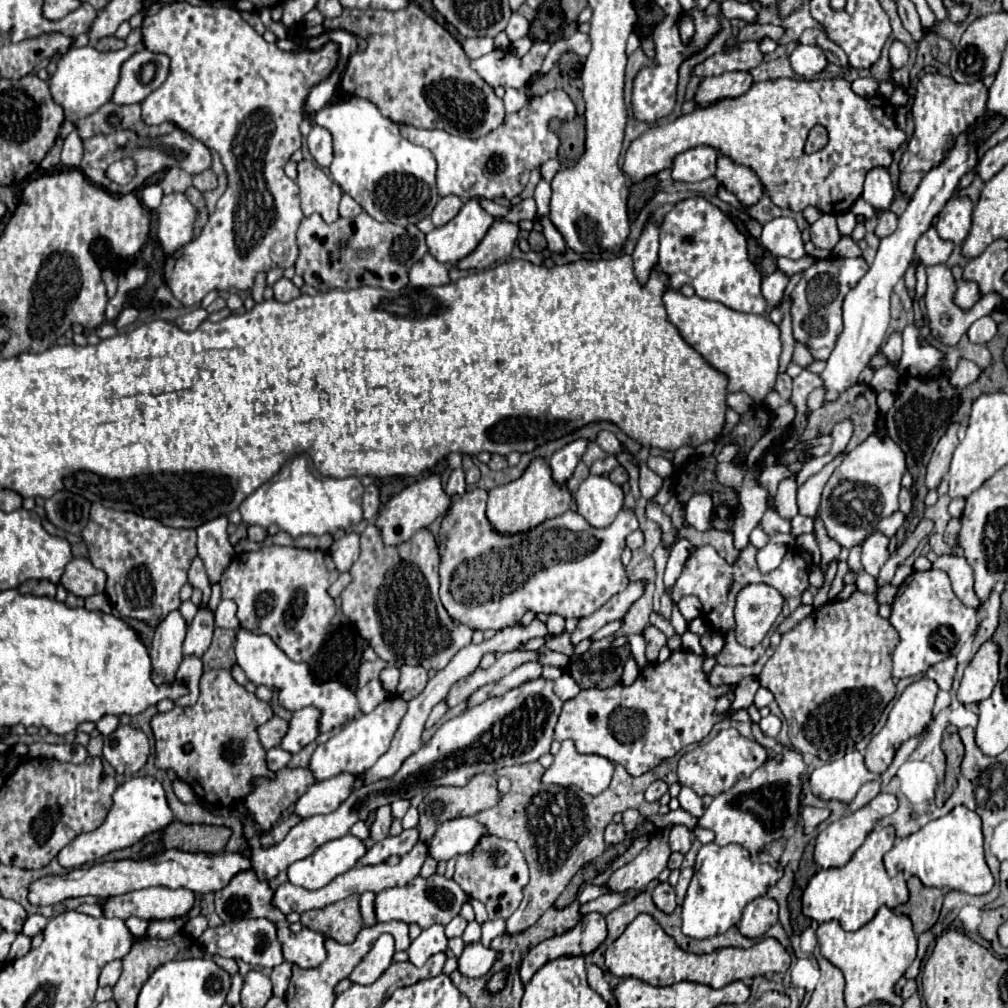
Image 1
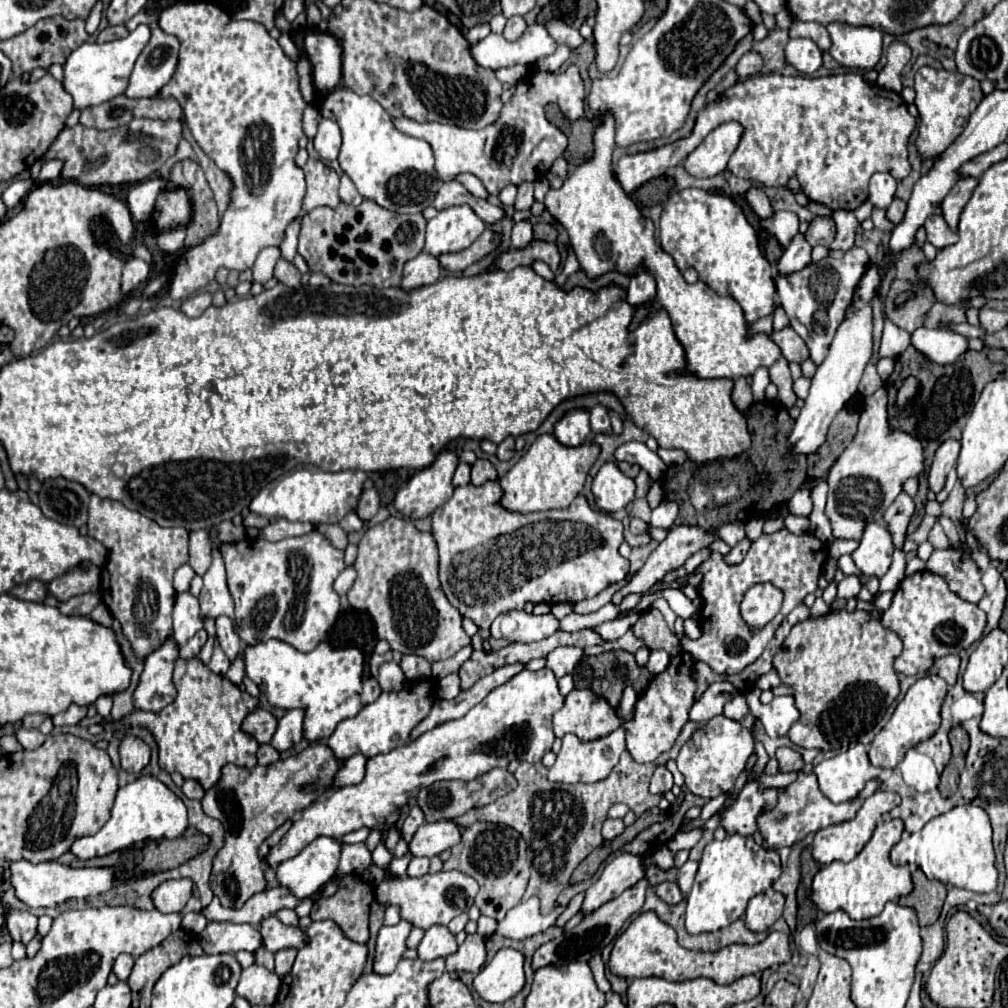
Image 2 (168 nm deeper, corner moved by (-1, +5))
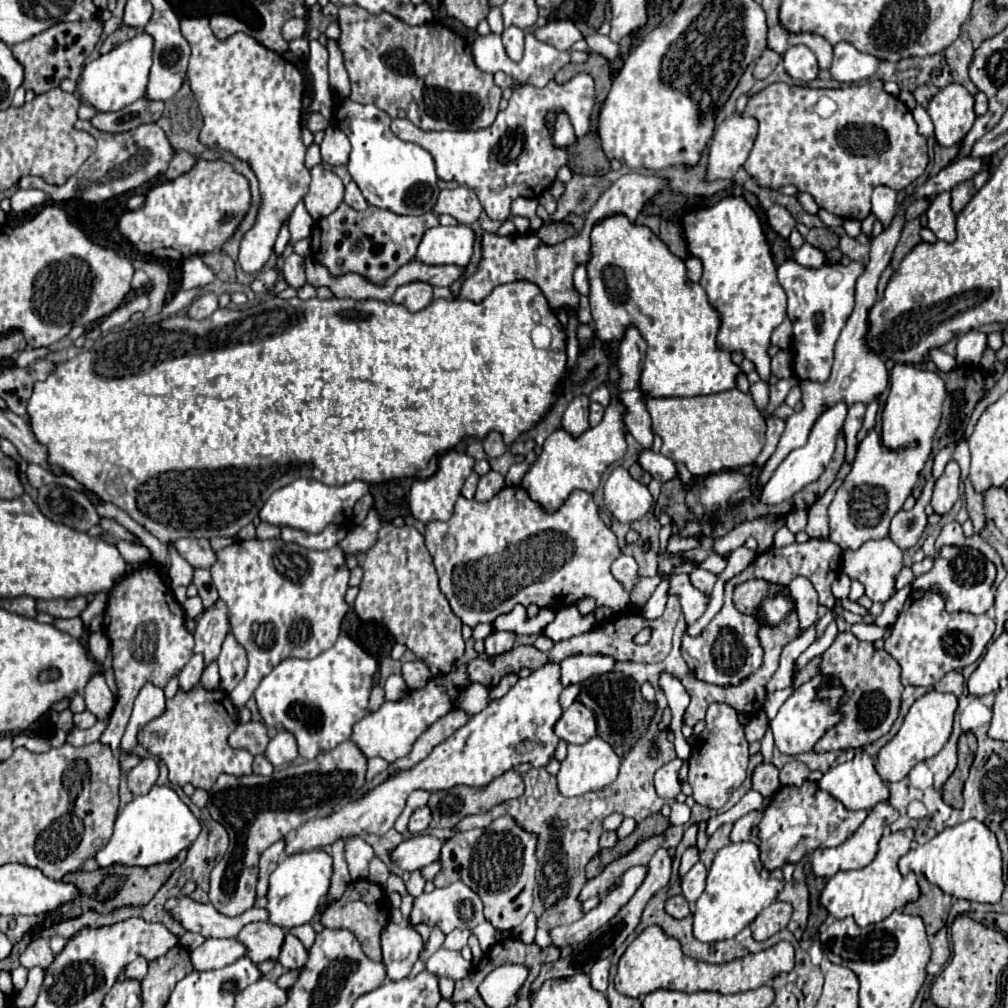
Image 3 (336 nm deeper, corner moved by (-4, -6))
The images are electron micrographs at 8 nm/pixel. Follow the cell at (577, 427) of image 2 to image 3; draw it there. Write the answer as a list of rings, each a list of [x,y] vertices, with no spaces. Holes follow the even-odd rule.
[[[580,395],[580,397],[574,397],[568,409],[564,411],[560,427],[568,431],[572,437],[580,437],[588,429],[588,405],[590,405],[590,399],[586,395]]]

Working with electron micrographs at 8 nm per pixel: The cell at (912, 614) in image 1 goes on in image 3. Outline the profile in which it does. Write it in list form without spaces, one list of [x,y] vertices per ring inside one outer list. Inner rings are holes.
[[[916,589],[910,595],[910,603],[892,625],[892,633],[886,639],[884,649],[900,663],[902,685],[932,687],[948,671],[964,669],[966,665],[974,663],[982,655],[992,635],[994,621],[988,615],[948,613],[944,609],[944,599],[940,597],[940,593]]]

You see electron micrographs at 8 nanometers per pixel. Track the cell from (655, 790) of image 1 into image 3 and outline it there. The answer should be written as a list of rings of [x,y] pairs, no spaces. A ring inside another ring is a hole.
[[[674,759],[668,765],[660,767],[654,775],[654,783],[656,783],[656,793],[662,799],[676,799],[682,791],[680,783],[678,783],[678,771],[682,767],[682,759]]]

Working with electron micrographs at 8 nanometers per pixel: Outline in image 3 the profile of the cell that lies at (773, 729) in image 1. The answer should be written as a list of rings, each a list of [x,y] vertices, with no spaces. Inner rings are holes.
[[[820,675],[812,677],[808,683],[798,687],[786,699],[786,703],[780,707],[778,715],[770,721],[770,727],[774,733],[774,743],[786,755],[798,755],[804,751],[812,751],[814,743],[824,735],[824,731],[840,721],[840,711],[838,711],[840,703],[838,701],[842,697],[842,689],[834,681],[834,687],[814,691],[814,687],[818,687],[818,683],[820,683]]]

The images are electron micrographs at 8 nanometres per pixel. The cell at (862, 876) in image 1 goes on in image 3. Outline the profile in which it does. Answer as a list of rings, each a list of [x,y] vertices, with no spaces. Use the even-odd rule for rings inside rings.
[[[904,829],[904,831],[884,835],[880,839],[880,849],[876,853],[876,859],[868,867],[864,867],[860,871],[838,871],[826,883],[826,887],[824,887],[824,891],[820,895],[820,903],[836,919],[854,917],[856,925],[864,927],[864,925],[878,923],[878,921],[886,919],[892,911],[902,909],[904,905],[916,901],[918,895],[920,895],[916,877],[914,875],[912,877],[910,875],[902,877],[900,871],[898,871],[898,859],[910,851],[912,839],[914,839],[912,829]]]

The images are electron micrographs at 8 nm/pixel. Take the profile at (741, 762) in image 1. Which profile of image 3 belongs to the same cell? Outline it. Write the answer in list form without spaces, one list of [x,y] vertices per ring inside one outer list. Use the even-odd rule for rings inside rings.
[[[712,703],[708,707],[706,713],[706,727],[704,731],[698,735],[698,739],[692,745],[692,753],[688,759],[688,783],[692,787],[692,797],[698,805],[704,805],[708,809],[720,809],[732,795],[734,789],[738,789],[748,773],[748,761],[750,761],[750,753],[748,753],[748,741],[744,737],[744,727],[738,723],[736,719],[736,711],[730,705],[724,703]]]

